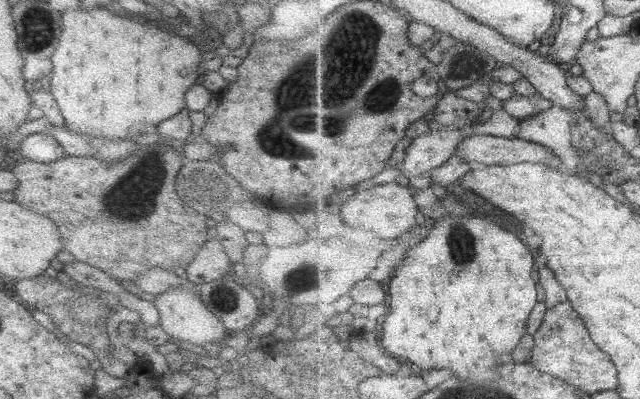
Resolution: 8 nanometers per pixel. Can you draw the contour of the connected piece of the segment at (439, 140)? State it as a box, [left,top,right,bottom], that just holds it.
[400,128,465,180]

